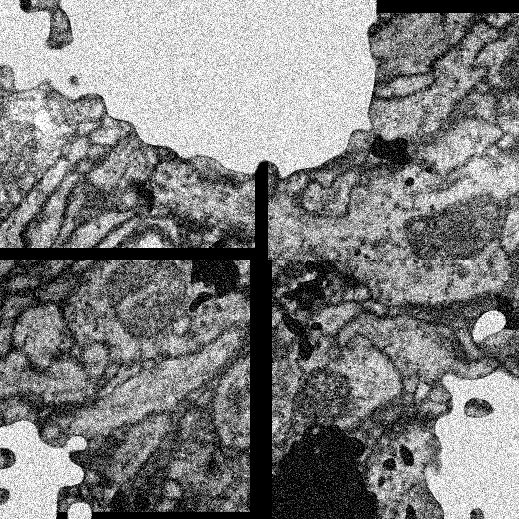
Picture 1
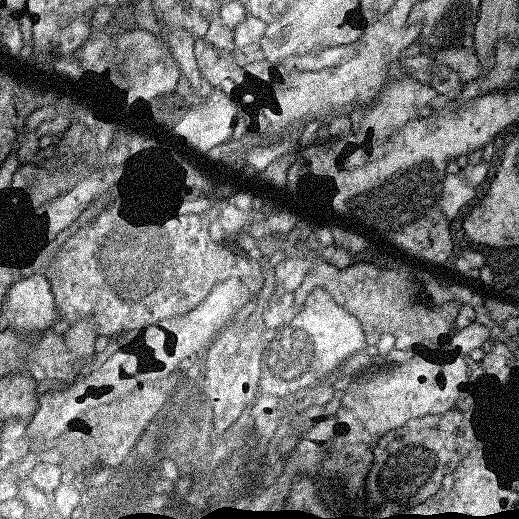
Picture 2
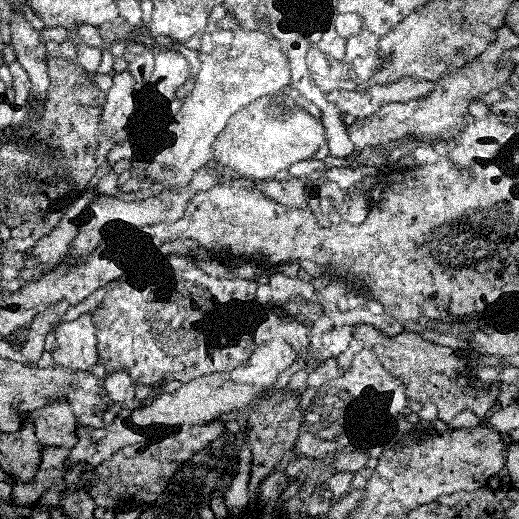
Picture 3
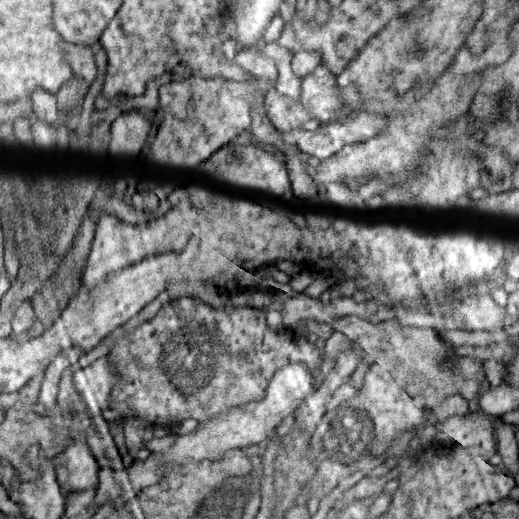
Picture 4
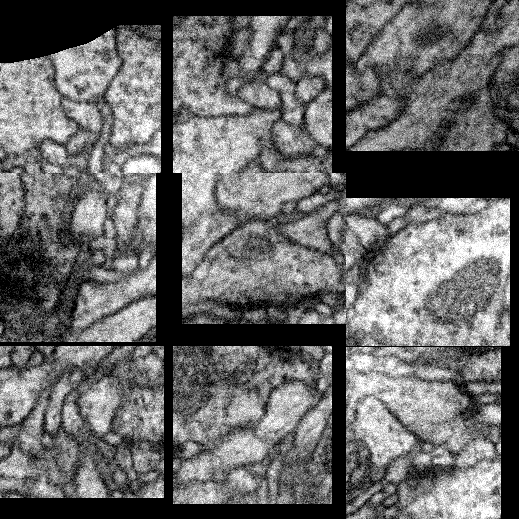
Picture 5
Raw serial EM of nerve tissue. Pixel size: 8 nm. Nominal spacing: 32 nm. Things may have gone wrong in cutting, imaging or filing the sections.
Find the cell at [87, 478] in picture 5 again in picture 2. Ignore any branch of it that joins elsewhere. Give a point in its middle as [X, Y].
[16, 394]

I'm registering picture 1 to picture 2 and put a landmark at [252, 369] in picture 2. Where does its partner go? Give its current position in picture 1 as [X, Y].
[284, 411]

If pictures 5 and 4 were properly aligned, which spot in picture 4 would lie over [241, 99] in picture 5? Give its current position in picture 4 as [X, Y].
[237, 63]

